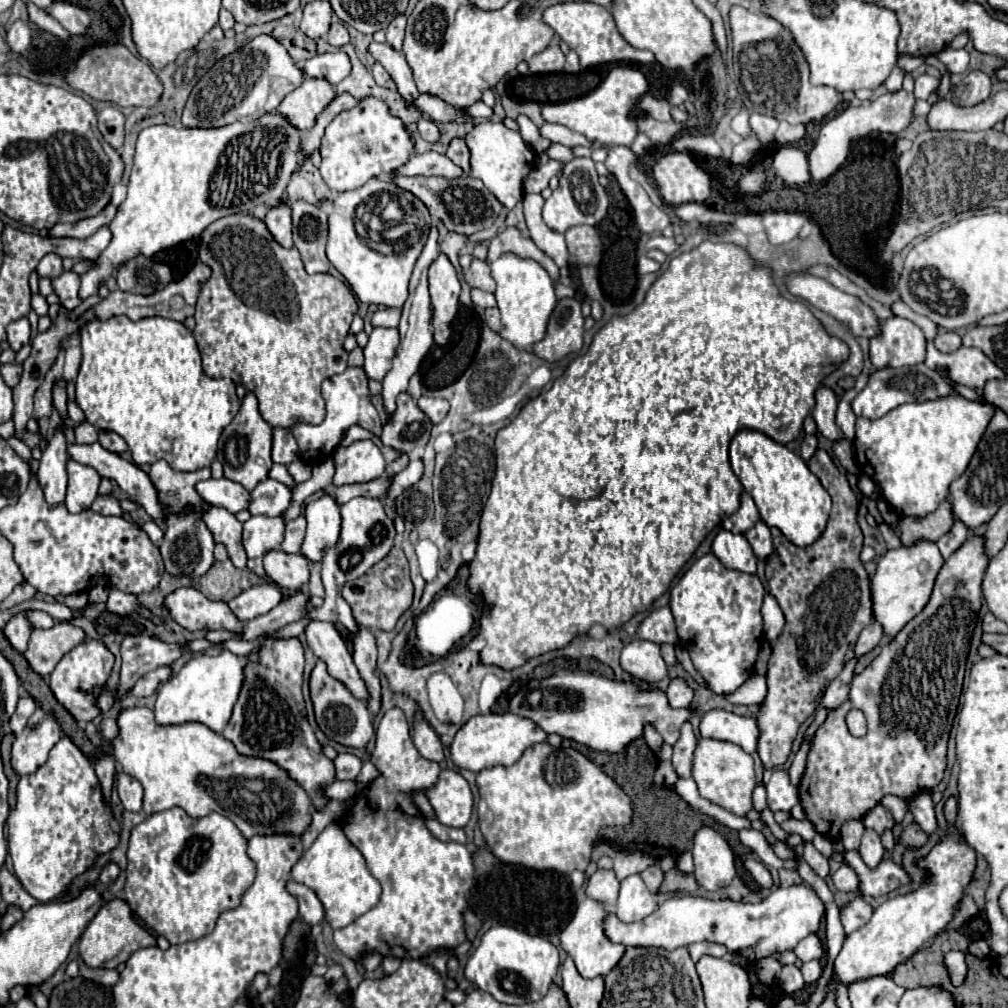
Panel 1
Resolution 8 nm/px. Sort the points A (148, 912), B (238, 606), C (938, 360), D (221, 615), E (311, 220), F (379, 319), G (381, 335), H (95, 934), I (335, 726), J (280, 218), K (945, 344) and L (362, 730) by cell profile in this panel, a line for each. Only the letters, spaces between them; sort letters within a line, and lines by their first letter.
A
B
C
D
E
F
G
H
I L
J
K

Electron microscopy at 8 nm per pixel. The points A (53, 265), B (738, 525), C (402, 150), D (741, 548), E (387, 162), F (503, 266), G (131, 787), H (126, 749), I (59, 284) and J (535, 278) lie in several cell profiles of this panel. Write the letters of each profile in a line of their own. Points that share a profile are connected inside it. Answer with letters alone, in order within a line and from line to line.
A
B
C E
D
F J
G
H
I

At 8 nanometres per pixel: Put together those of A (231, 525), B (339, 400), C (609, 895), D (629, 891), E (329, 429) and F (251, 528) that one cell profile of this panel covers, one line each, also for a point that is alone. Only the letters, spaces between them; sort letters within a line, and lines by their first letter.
A
B E
C
D
F

